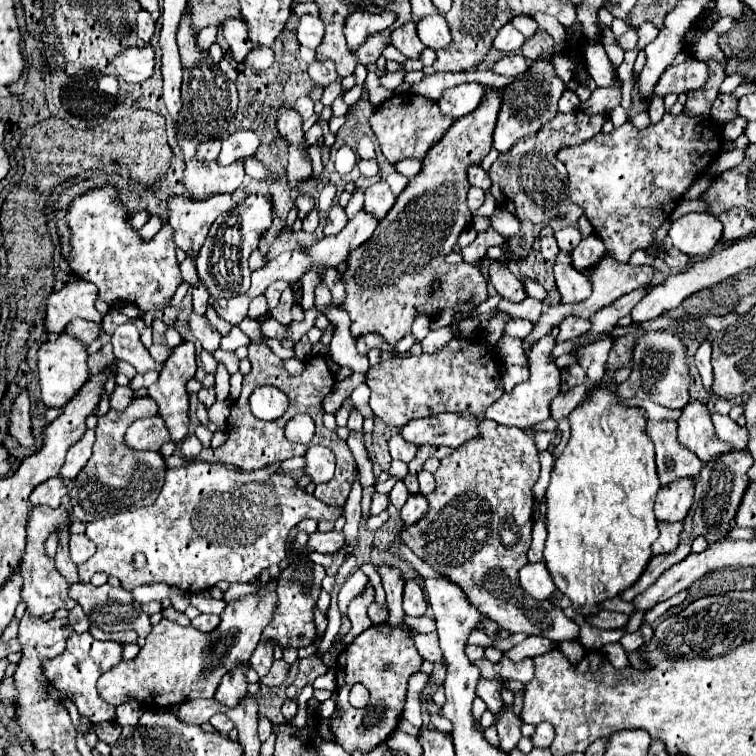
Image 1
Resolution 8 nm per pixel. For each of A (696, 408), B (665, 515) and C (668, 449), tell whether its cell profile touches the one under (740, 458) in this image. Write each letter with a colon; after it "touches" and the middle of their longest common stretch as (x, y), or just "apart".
A: touches (718, 455)
B: touches (693, 492)
C: touches (699, 472)

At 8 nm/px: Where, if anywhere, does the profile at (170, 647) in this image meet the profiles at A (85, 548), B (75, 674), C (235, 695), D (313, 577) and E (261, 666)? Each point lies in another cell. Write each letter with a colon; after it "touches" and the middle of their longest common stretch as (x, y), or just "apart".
A: apart
B: touches (96, 685)
C: touches (225, 674)
D: touches (273, 616)
E: touches (253, 651)

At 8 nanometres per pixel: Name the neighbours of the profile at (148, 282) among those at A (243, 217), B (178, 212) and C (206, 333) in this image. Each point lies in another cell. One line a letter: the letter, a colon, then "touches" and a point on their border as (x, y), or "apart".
A: apart
B: touches (173, 234)
C: apart

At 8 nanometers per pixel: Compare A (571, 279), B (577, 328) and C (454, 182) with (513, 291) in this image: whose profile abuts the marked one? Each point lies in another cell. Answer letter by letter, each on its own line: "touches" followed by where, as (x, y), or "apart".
A: apart
B: apart
C: touches (486, 278)

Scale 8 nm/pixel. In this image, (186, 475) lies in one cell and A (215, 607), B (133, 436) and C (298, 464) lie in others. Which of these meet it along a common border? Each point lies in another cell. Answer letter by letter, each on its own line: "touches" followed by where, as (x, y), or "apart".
A: touches (200, 591)
B: apart
C: touches (286, 473)

